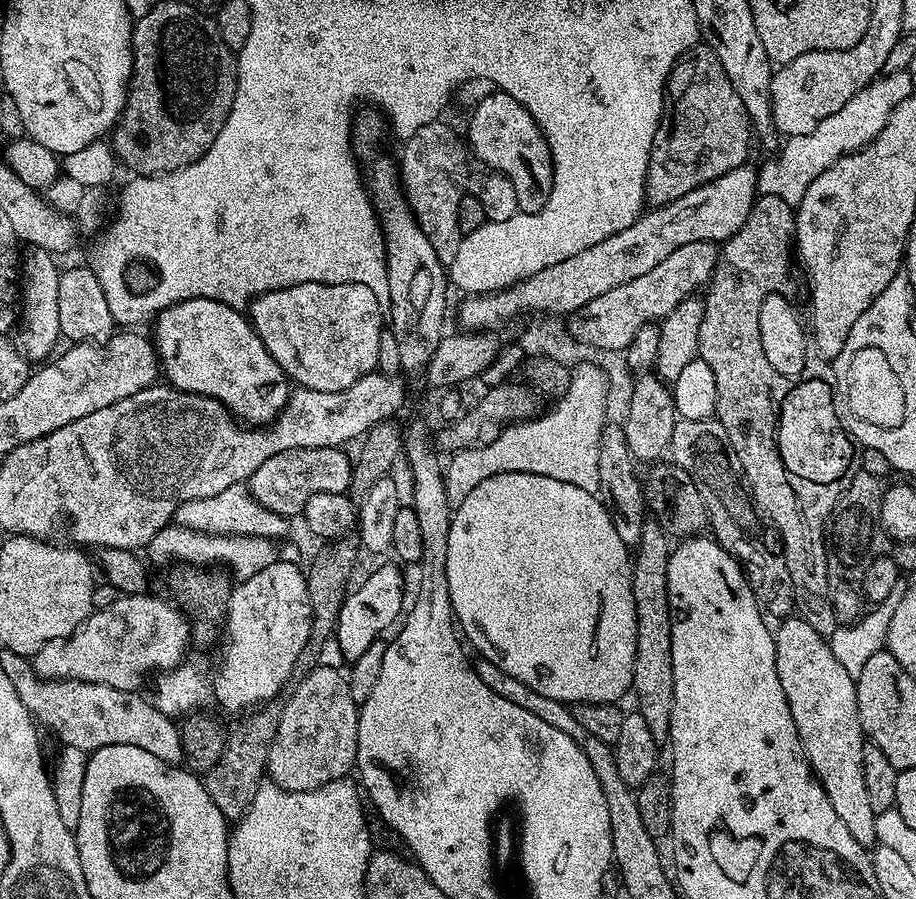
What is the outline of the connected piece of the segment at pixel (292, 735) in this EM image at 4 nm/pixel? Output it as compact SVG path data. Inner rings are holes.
M318 666L291 689L292 697L283 701L278 722L278 734L270 746L266 776L287 792L312 792L326 786L326 782L343 780L355 769L358 754L358 718L360 709L350 698L350 686L345 673L339 668Z

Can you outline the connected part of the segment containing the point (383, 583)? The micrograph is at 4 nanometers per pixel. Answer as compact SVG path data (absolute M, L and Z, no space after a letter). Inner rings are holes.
M395 563L392 564L384 564L381 568L374 569L357 588L355 585L344 599L334 637L345 661L351 662L362 658L362 653L370 646L370 642L381 639L385 635L383 632L396 619L397 623L405 611L404 576L399 572L401 569Z

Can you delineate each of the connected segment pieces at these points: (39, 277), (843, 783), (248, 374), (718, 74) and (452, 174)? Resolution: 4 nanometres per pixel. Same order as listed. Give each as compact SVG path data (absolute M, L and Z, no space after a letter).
M28 246L22 252L18 281L18 347L32 362L47 361L57 351L56 343L62 340L58 326L58 282L61 269L56 268L56 259L53 253L41 248Z
M801 616L783 617L775 625L776 669L782 694L790 706L804 756L812 768L812 775L820 781L830 806L842 818L846 830L863 848L877 843L876 818L866 795L866 778L862 778L862 754L866 737L858 718L858 694L854 677L846 674L842 662L834 658L831 643L818 630L813 630Z
M192 298L162 310L155 317L155 324L160 370L171 387L214 398L237 421L248 426L271 424L286 406L288 375L274 362L270 350L252 328L251 319L241 309L210 298Z
M697 42L677 59L680 64L674 62L676 76L671 76L668 116L664 116L664 128L650 146L644 198L652 208L661 208L730 170L745 167L748 143L754 140L746 106L730 86L718 54L708 44Z
M445 122L422 126L409 140L403 141L404 148L398 155L400 185L408 199L410 210L422 226L422 234L430 241L434 254L446 266L454 262L462 239L460 232L460 203L464 200L464 183L468 180L470 152L465 141L456 137L456 132Z

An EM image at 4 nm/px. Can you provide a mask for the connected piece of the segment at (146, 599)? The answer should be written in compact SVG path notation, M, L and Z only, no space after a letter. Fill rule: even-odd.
M120 594L113 604L97 607L71 636L46 642L31 657L32 671L46 680L81 680L134 692L144 676L177 668L190 645L190 621L171 599L152 595Z

